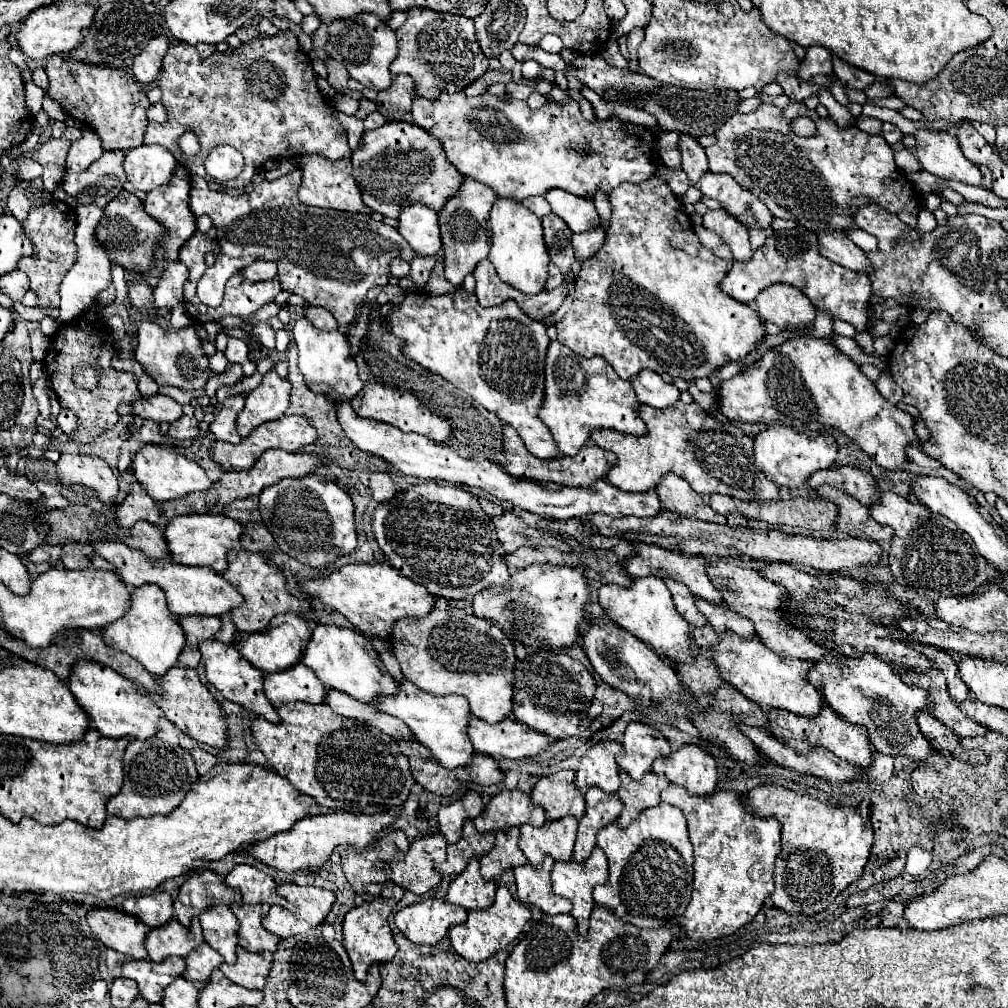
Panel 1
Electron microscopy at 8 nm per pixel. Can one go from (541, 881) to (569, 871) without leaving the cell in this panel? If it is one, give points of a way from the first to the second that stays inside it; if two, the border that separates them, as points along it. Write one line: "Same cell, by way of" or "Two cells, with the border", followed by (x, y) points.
Two cells, with the border (555, 862), (555, 865), (551, 870), (552, 889), (557, 896), (567, 898), (567, 900), (571, 902), (572, 910), (570, 914)

